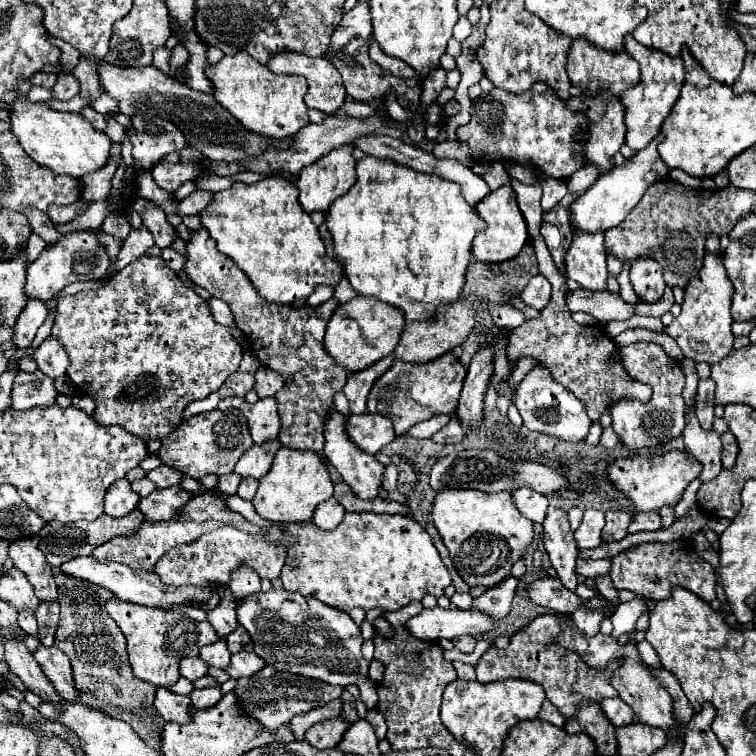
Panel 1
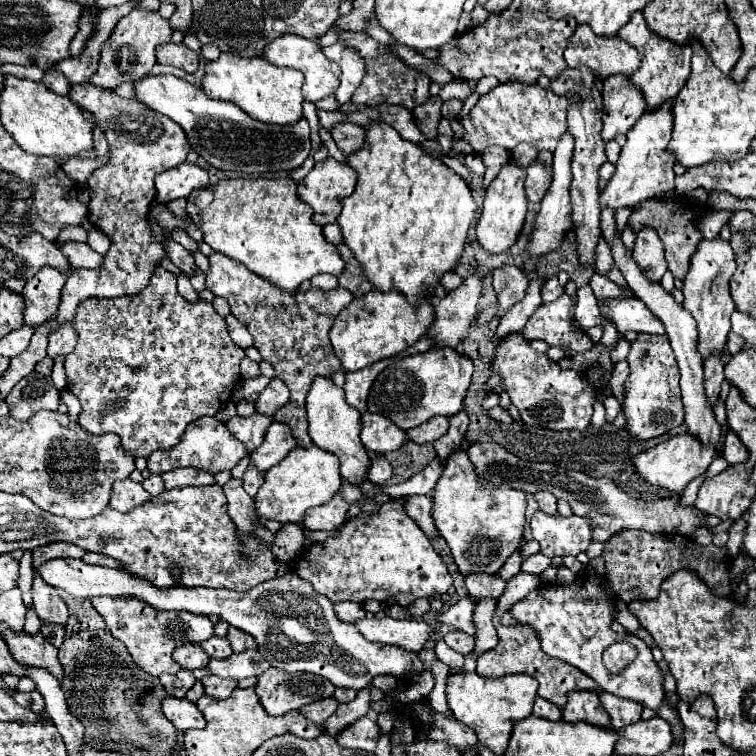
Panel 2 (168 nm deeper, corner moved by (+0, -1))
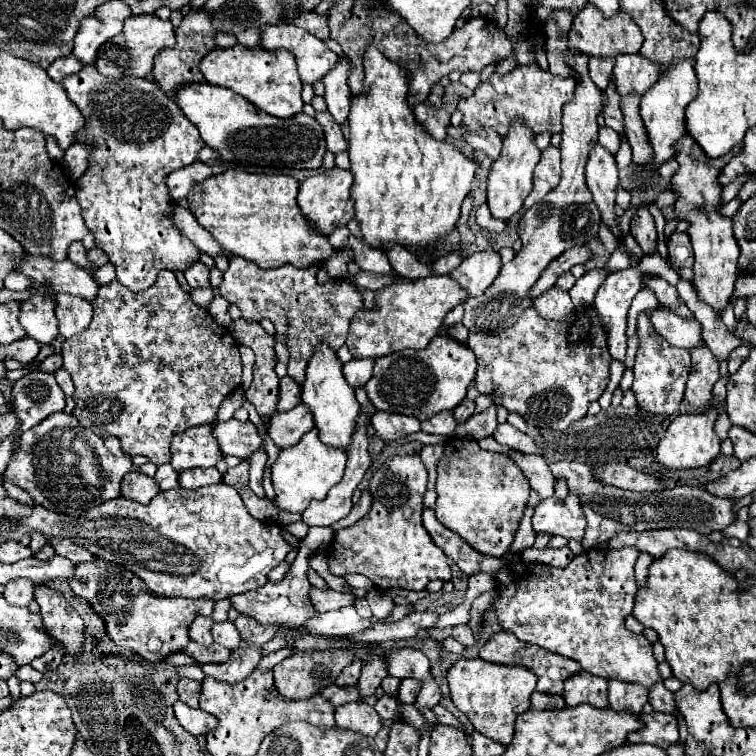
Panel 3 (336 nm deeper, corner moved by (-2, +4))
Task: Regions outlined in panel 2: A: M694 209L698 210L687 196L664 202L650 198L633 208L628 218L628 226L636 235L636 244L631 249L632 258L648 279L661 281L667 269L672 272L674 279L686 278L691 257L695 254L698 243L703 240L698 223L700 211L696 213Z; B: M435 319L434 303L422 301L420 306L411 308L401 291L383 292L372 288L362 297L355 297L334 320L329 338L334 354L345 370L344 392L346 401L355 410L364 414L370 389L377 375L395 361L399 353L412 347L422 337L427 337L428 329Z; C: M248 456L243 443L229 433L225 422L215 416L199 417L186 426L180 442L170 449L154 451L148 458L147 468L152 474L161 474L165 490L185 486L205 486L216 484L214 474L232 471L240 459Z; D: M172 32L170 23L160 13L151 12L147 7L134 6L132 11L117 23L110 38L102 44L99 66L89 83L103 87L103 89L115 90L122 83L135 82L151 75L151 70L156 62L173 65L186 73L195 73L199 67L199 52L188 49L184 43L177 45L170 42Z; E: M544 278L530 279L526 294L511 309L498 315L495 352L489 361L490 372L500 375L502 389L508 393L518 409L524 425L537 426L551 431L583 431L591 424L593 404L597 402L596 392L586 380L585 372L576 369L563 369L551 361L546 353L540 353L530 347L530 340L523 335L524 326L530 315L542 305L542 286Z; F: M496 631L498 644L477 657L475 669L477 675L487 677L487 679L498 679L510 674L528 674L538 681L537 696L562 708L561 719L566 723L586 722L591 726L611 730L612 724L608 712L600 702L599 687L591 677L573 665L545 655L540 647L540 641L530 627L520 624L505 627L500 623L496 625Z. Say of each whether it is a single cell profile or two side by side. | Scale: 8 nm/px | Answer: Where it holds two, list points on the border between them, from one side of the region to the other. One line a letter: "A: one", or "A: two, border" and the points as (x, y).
A: two, border (635, 232), (644, 225), (650, 226), (655, 231), (663, 246), (667, 268)
B: two, border (395, 359), (393, 357), (382, 358), (357, 370), (345, 371)
C: two, border (161, 474), (178, 467), (193, 467), (213, 474)
D: two, border (169, 42), (163, 42), (154, 51), (157, 61)
E: two, border (522, 330), (508, 332), (496, 343)
F: two, border (598, 690), (572, 690), (566, 696), (562, 709)

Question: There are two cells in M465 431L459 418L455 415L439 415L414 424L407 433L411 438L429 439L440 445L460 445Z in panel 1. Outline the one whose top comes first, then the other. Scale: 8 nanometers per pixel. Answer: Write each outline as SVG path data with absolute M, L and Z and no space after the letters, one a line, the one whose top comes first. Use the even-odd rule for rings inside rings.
M439 415L433 416L429 420L418 422L418 424L410 427L407 432L408 436L418 439L429 439L435 432L438 432L438 430L446 426L450 422L450 419L451 415Z
M451 415L450 422L448 422L446 426L438 430L438 432L435 432L434 435L429 438L429 440L433 440L433 442L440 445L460 445L461 440L464 439L465 431L466 430L464 429L464 427L462 427L459 418L455 415Z

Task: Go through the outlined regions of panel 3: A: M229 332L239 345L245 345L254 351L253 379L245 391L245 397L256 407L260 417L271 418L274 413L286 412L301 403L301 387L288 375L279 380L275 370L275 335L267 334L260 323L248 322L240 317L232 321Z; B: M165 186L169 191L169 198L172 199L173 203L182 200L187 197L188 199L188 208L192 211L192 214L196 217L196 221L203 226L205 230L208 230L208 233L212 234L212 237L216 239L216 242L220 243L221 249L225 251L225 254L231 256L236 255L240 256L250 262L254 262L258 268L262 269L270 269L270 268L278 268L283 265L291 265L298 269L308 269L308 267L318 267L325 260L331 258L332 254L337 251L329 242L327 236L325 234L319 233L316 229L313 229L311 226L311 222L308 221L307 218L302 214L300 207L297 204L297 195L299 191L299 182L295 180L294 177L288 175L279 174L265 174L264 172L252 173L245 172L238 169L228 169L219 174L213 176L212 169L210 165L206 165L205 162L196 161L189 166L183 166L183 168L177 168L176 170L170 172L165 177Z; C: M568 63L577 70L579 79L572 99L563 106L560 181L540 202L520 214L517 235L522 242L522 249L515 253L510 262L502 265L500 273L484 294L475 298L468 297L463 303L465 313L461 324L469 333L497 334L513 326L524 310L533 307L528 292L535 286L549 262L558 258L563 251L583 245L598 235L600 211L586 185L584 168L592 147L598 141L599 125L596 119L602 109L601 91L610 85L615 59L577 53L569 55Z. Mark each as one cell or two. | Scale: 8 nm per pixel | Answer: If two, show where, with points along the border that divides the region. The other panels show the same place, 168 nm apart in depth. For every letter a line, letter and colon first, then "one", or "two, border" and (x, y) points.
A: two, border (279, 380), (277, 401), (274, 407), (276, 412)
B: two, border (212, 176), (210, 175), (202, 181), (195, 182), (187, 192), (187, 196)
C: two, border (589, 57), (587, 61), (588, 77), (601, 90)

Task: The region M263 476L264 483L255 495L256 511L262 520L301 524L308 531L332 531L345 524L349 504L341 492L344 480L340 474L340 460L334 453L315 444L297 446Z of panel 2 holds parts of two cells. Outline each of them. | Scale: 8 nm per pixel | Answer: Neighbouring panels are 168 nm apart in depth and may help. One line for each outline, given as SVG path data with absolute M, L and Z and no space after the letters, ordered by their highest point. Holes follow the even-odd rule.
M315 444L295 447L263 476L264 483L255 495L256 511L262 520L271 519L283 524L301 524L306 510L328 503L344 482L338 456Z
M341 490L325 505L312 507L305 511L301 527L308 531L332 531L345 524L349 504L344 500Z

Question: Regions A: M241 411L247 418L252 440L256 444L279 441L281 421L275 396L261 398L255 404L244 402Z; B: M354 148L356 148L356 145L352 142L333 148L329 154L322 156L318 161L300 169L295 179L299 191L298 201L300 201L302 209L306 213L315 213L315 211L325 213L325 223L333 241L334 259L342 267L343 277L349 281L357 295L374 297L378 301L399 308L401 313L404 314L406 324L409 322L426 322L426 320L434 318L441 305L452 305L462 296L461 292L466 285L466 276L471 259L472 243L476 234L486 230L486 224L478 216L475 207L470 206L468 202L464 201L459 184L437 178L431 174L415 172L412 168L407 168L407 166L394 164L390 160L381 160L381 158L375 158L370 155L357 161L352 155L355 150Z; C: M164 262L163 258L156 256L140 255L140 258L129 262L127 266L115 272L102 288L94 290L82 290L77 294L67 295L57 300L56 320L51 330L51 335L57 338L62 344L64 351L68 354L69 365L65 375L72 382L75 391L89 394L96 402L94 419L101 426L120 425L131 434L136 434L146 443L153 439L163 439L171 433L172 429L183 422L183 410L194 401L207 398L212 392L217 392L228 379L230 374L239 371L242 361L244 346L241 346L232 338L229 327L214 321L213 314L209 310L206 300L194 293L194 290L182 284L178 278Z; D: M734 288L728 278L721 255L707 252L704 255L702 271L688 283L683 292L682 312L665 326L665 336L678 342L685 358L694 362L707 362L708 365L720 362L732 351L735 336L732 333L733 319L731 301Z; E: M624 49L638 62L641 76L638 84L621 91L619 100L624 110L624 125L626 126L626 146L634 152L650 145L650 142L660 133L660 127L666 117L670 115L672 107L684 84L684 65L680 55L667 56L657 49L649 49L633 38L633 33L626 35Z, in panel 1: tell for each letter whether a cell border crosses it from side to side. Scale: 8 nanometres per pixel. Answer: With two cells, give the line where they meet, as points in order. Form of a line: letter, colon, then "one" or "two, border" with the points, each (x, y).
A: one
B: two, border (356, 160), (354, 167), (356, 178), (354, 183), (327, 208), (326, 213)
C: one
D: one
E: one

